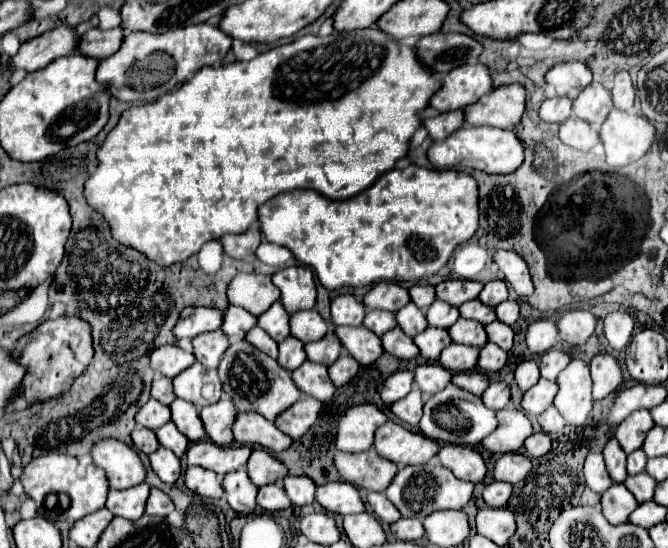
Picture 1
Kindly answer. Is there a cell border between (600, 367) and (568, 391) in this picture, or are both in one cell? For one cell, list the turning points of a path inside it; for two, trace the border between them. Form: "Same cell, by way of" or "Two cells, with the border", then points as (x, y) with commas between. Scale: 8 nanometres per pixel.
Two cells, with the border (588, 360), (591, 378), (593, 381), (592, 399), (595, 402)

